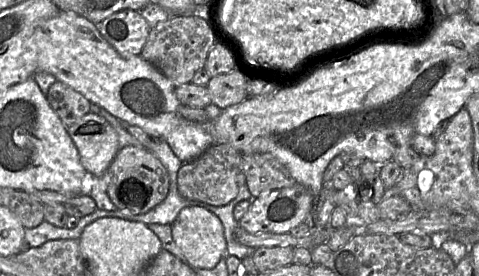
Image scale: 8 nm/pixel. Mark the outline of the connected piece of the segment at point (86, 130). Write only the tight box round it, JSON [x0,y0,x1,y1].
[67,112,120,175]

